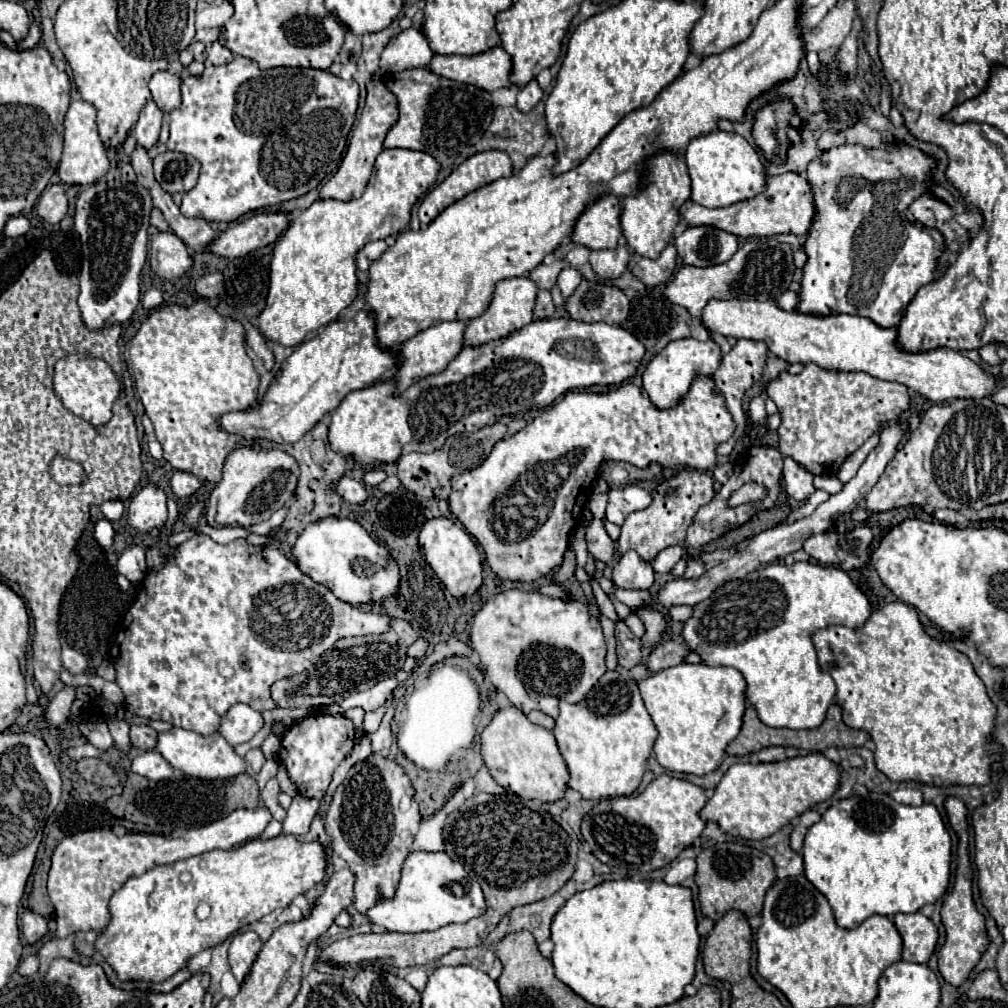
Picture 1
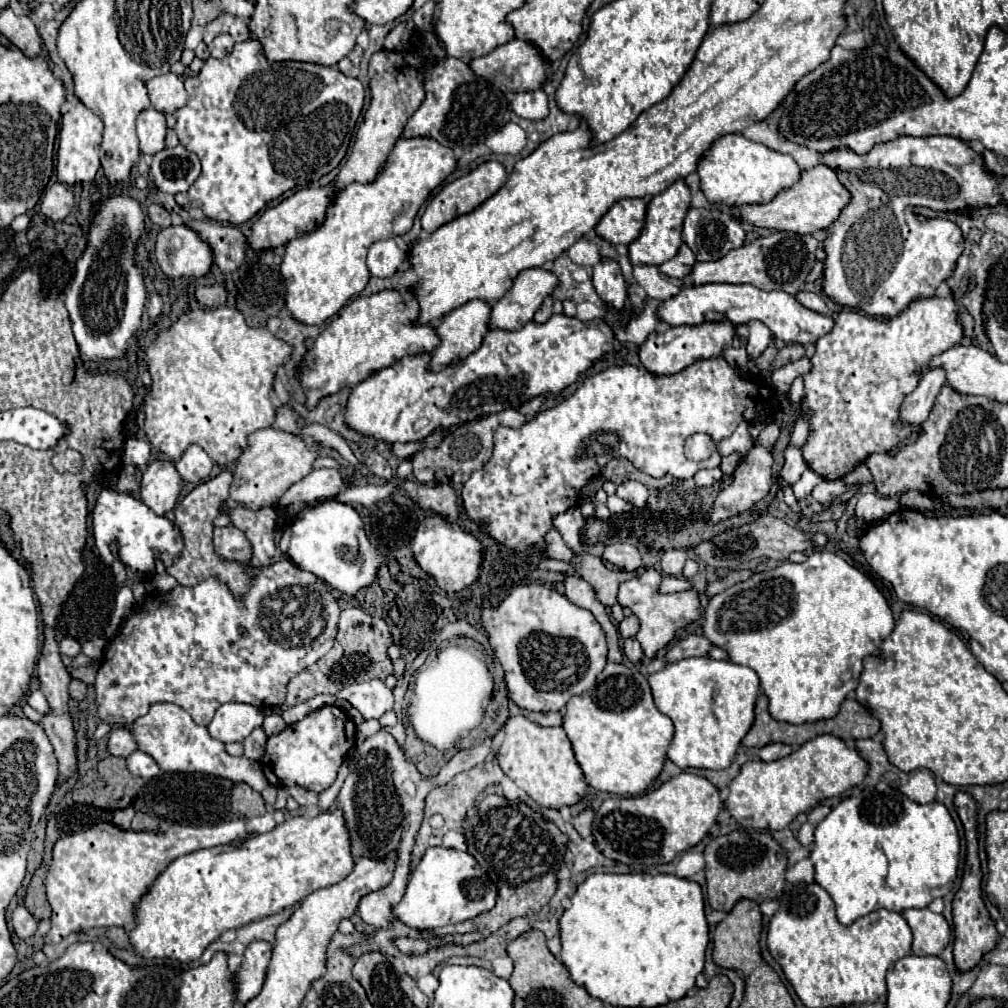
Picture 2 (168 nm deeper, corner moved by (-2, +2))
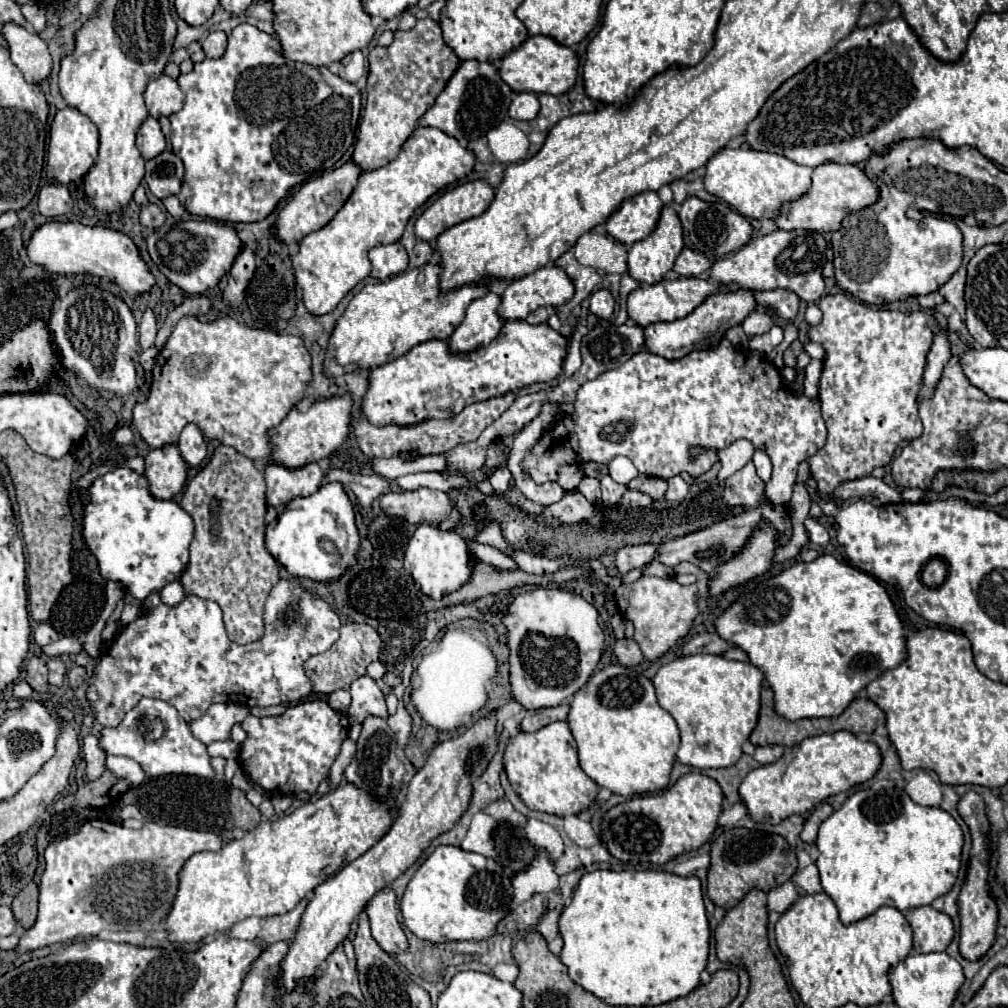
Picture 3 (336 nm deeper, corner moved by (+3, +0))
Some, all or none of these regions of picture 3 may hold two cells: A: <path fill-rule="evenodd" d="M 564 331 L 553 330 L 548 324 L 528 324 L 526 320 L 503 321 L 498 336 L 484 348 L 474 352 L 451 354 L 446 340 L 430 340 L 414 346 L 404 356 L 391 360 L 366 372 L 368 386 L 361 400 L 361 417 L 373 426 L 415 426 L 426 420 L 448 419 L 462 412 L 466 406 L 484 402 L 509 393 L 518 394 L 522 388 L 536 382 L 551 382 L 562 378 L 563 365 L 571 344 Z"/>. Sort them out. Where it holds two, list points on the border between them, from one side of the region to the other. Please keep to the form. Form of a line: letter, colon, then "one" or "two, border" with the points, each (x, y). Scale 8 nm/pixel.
A: one

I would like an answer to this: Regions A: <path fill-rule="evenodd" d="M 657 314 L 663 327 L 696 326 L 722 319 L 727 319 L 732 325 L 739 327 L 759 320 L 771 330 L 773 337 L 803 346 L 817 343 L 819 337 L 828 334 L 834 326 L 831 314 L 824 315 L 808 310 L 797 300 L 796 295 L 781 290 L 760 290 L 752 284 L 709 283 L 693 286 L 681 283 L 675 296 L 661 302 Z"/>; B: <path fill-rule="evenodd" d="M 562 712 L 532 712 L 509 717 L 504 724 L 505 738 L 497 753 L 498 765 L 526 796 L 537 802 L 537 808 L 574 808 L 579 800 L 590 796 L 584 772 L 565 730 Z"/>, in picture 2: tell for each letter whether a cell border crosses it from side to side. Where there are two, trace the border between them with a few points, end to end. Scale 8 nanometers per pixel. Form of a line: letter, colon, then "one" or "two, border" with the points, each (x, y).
A: one
B: two, border (525, 714), (534, 723), (544, 726), (561, 726)

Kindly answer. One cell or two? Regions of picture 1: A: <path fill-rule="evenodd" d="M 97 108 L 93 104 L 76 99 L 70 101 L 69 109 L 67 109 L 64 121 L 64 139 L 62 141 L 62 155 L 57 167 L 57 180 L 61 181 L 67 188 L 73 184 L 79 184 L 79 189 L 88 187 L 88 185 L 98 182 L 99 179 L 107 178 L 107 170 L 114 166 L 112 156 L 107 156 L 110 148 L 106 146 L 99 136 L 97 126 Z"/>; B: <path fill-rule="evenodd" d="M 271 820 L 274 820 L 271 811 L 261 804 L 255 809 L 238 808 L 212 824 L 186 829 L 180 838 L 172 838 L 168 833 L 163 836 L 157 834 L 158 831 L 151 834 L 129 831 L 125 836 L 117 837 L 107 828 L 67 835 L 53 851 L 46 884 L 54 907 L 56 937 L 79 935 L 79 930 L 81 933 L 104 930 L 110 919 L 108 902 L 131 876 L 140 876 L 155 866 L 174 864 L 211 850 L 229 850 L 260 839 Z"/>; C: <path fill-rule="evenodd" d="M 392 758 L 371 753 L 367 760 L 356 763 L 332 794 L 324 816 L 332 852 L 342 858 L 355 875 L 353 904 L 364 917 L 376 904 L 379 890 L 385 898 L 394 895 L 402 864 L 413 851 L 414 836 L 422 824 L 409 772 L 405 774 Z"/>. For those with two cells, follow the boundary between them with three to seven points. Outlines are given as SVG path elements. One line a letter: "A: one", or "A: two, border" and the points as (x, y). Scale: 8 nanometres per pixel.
A: one
B: one
C: one

